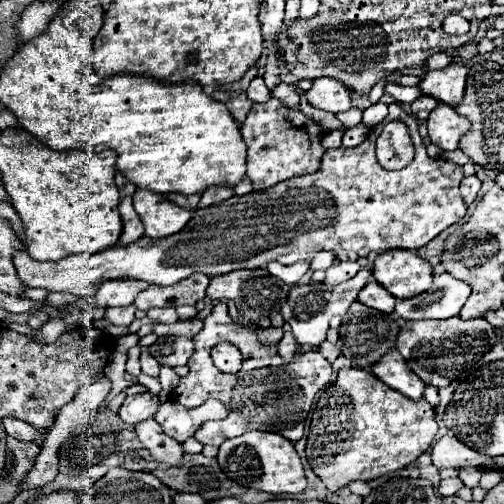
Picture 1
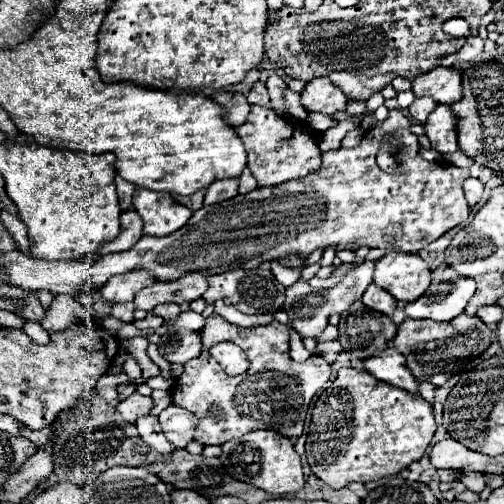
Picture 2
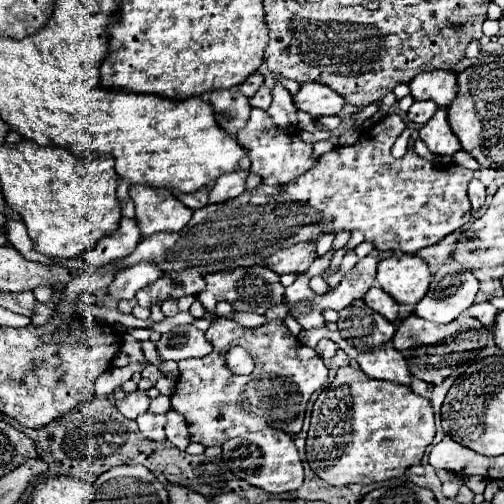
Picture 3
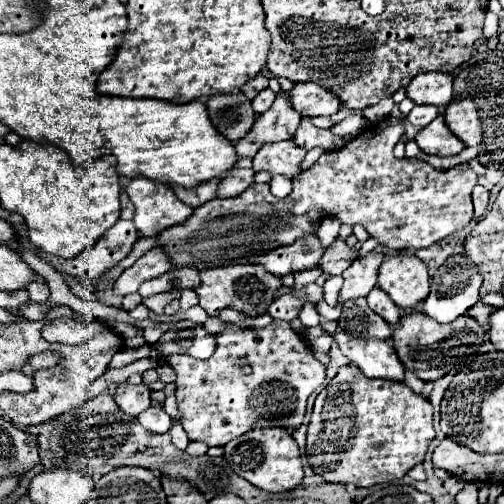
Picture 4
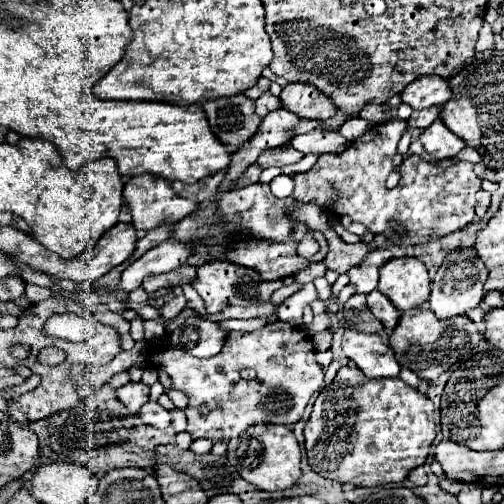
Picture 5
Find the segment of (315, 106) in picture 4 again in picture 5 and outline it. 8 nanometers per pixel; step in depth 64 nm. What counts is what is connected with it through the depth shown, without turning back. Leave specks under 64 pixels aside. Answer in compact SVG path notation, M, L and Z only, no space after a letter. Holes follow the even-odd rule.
M288 84L280 94L282 106L300 118L328 120L336 114L334 100L308 84Z

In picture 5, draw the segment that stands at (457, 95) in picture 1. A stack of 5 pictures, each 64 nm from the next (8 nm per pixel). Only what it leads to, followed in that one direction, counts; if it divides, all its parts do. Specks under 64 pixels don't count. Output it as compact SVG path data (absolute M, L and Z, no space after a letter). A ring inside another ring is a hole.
M420 76L402 92L402 102L410 104L414 110L444 106L452 96L448 78L440 76Z

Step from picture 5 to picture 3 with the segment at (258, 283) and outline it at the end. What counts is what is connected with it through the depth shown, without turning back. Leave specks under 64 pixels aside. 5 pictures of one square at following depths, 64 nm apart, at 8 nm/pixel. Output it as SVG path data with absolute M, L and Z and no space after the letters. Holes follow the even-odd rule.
M254 264L252 268L236 268L236 270L228 268L224 272L212 272L212 274L206 274L204 280L208 286L204 292L200 292L198 300L212 314L216 304L222 300L230 302L238 312L256 312L256 314L264 314L266 310L270 310L272 306L284 300L284 286L280 284L278 274L260 264Z

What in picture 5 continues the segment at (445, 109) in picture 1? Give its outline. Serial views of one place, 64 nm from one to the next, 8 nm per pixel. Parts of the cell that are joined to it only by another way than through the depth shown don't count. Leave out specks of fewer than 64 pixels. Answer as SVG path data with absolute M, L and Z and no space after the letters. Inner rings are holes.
M440 118L422 130L420 142L422 142L424 150L438 160L452 158L466 146L464 140L458 138L454 132L450 132Z

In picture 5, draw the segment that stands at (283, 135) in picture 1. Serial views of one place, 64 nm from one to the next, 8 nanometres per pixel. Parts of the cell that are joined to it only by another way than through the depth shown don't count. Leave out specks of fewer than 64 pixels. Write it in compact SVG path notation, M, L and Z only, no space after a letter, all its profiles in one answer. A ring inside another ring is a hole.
M286 144L286 146L278 146L278 148L266 148L260 156L258 156L258 160L256 160L256 164L260 166L260 168L272 168L272 166L276 166L276 168L284 168L284 166L288 166L288 164L296 164L298 160L302 160L302 152L298 152L296 148L292 148L290 144Z

